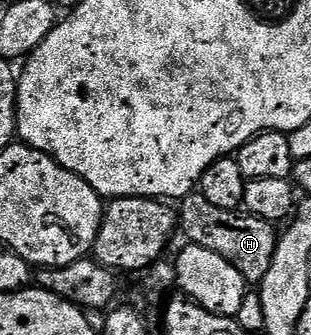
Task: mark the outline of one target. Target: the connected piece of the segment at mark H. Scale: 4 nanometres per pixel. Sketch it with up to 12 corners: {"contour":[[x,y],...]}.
{"contour":[[199,193],[179,200],[178,231],[259,285],[278,231]]}

